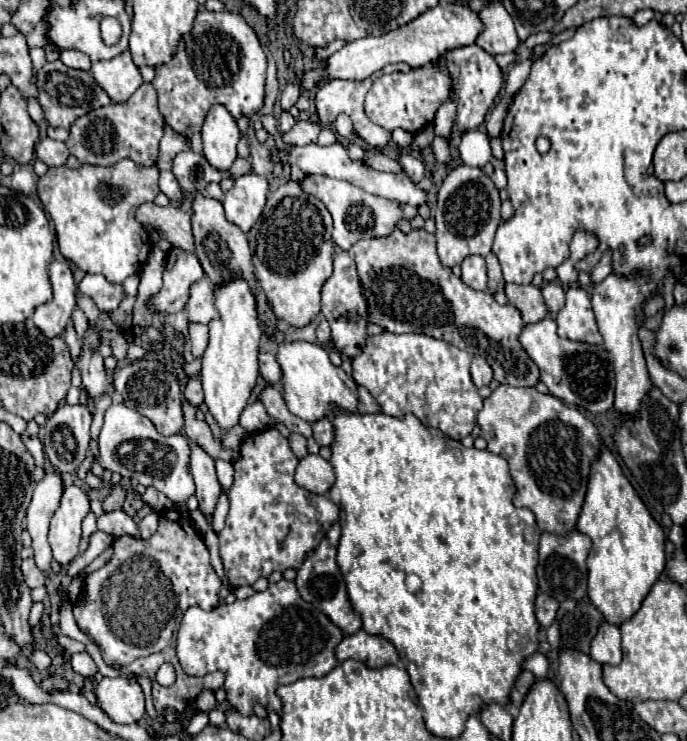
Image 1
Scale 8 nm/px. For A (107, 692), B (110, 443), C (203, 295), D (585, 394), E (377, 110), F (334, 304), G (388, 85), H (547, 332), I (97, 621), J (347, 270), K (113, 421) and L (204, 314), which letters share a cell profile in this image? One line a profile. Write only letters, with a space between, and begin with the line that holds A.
A
B K
C L
D H
E G
F J
I

